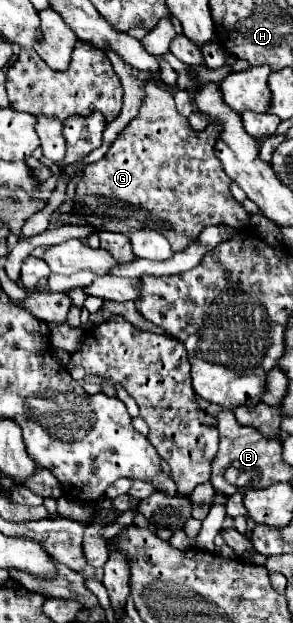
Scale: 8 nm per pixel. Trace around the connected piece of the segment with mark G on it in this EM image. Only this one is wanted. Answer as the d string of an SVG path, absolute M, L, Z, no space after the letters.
M144 82L144 92L146 94L142 98L138 116L118 134L102 160L84 168L84 178L76 188L76 202L82 204L84 196L94 194L148 210L152 216L170 222L172 228L164 236L170 240L174 252L184 250L188 246L188 240L196 238L206 226L226 224L232 228L246 228L250 216L244 206L232 198L228 190L232 180L228 178L228 174L224 174L224 168L216 158L214 144L220 136L220 124L208 124L202 132L196 132L192 130L188 118L180 116L180 112L176 110L174 96L168 94L168 90L162 90L154 82Z

